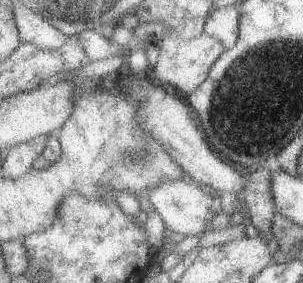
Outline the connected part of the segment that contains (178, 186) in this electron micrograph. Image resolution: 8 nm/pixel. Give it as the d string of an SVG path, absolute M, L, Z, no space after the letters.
M184 179L181 181L165 181L155 189L150 188L148 192L148 198L155 206L156 212L163 216L167 228L186 237L201 235L208 227L212 213L216 214L219 207L225 204L222 197L218 196L212 188L197 184L193 180L189 182Z

